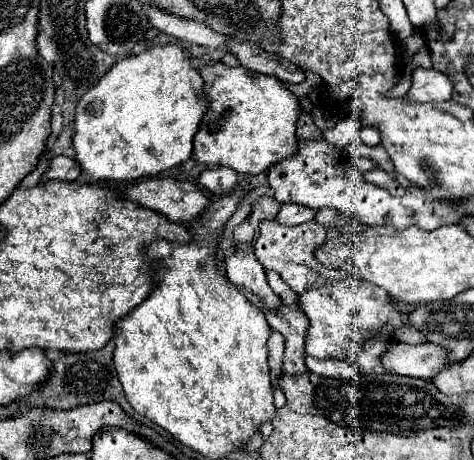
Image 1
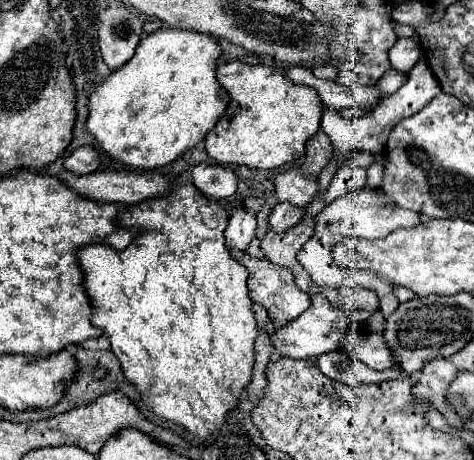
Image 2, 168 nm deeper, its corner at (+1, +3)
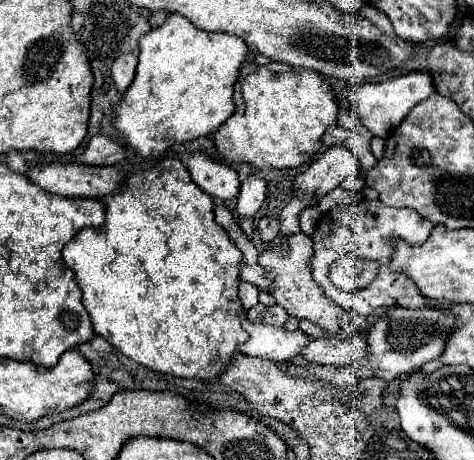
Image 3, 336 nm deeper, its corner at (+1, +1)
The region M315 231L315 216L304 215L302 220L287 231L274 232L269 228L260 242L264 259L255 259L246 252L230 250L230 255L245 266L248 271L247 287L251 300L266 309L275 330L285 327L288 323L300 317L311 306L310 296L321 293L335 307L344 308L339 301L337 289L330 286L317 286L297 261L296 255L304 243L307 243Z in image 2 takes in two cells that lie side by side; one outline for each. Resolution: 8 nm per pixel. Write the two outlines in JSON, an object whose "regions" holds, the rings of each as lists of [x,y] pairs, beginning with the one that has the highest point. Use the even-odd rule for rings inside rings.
{"regions":[[[[304,215],[297,225],[287,231],[274,232],[269,228],[263,240],[260,241],[261,251],[269,262],[289,269],[297,288],[301,288],[304,293],[309,296],[321,293],[335,307],[344,308],[339,301],[337,289],[331,289],[330,286],[317,286],[309,273],[306,273],[303,266],[297,261],[297,252],[301,250],[304,243],[313,237],[314,231],[315,216],[311,215]]],[[[236,249],[230,250],[230,255],[247,269],[249,296],[254,303],[266,309],[275,330],[285,327],[288,323],[300,317],[311,306],[309,294],[304,293],[301,288],[297,288],[294,277],[289,269],[275,265],[266,260],[266,258],[255,259],[246,252]]]]}

